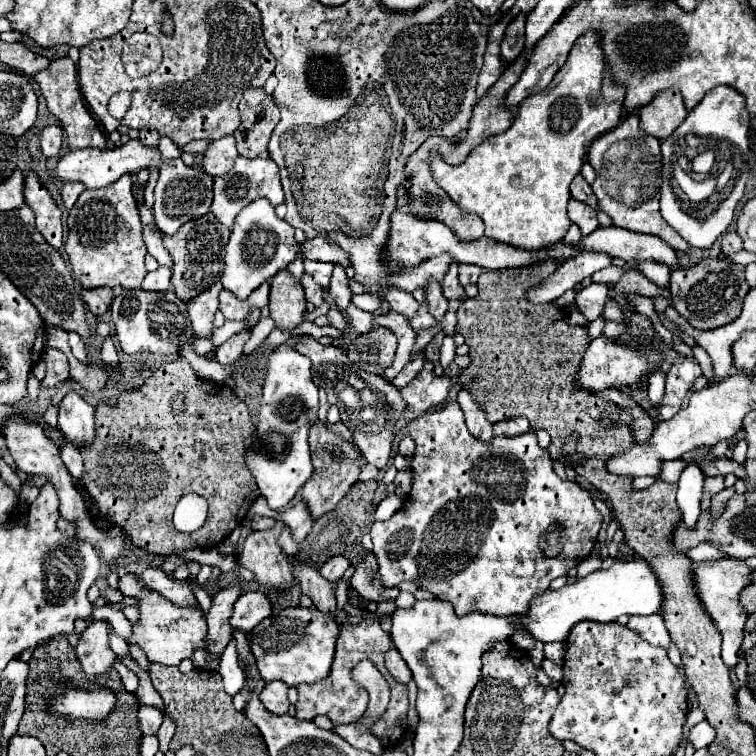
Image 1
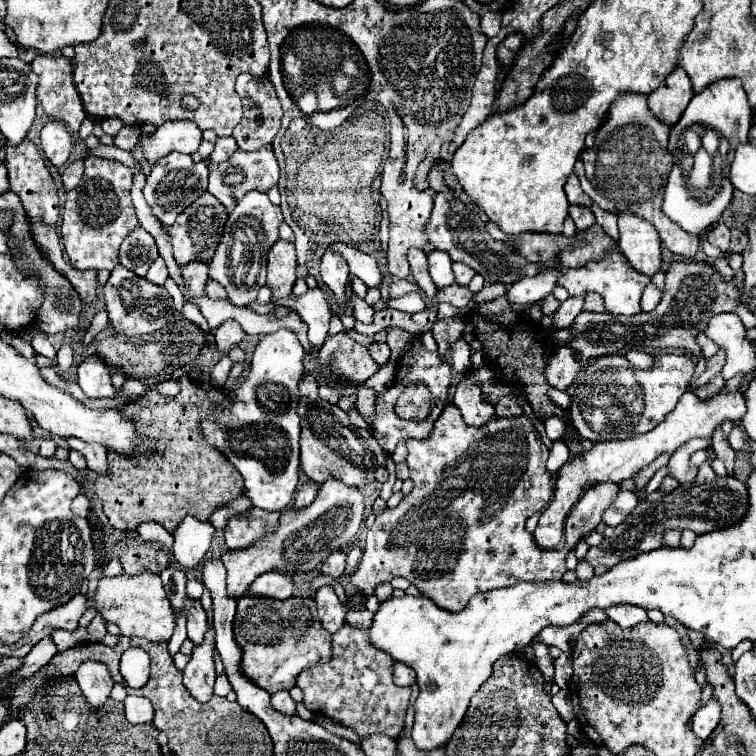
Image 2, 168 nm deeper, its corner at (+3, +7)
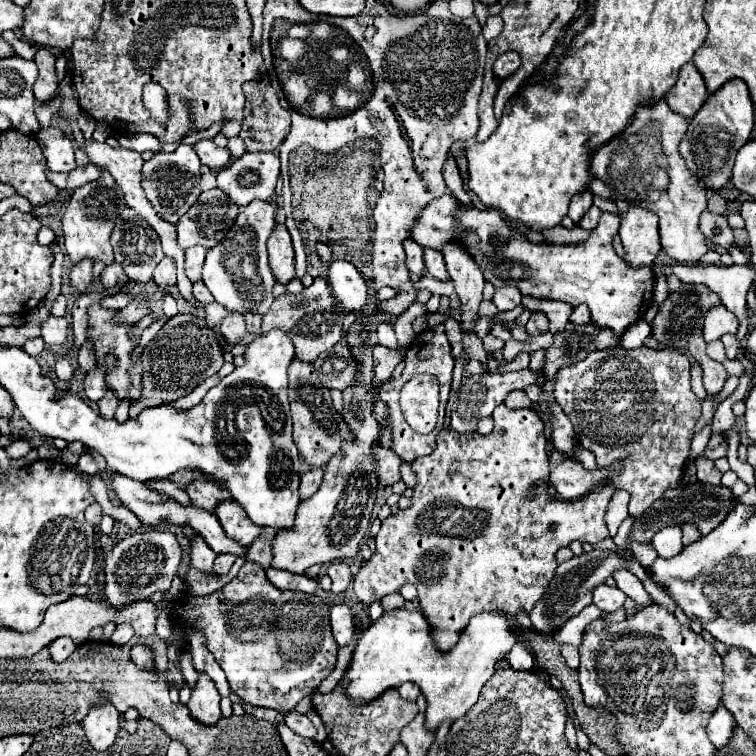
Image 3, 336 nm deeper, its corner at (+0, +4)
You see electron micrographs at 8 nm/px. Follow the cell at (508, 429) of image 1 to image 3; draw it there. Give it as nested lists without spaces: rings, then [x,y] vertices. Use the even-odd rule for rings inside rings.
[[[512,391],[512,393],[506,397],[504,405],[506,405],[508,409],[526,409],[526,407],[532,407],[532,401],[528,399],[528,395],[526,395],[524,391]]]

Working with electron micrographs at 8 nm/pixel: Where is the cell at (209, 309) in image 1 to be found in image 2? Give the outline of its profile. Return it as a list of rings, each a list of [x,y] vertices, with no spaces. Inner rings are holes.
[[[189,262],[189,264],[185,264],[183,278],[185,278],[185,288],[193,296],[205,296],[205,284],[209,280],[205,262]]]

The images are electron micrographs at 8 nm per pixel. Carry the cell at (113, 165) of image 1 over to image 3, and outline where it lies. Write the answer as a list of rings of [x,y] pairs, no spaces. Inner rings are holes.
[[[200,139],[200,141],[196,141],[192,147],[194,147],[194,151],[198,153],[200,161],[202,161],[204,165],[208,165],[212,171],[218,171],[218,169],[222,169],[224,165],[230,163],[228,151],[216,147],[212,139]]]

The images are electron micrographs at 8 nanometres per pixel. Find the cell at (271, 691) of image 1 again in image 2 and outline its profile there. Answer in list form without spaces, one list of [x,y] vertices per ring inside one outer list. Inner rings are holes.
[[[285,690],[273,694],[273,696],[271,696],[271,704],[273,704],[275,710],[279,710],[281,714],[289,714],[289,716],[295,716],[295,714],[297,714],[297,706],[295,706],[293,698],[289,696],[289,692],[285,692]]]

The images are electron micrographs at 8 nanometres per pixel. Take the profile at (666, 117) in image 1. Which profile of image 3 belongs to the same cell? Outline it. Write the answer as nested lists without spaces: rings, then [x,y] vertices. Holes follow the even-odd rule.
[[[692,63],[684,65],[680,69],[676,85],[666,93],[664,101],[670,105],[670,109],[684,119],[692,119],[696,111],[702,107],[704,99],[708,97],[708,91],[704,87],[704,79],[700,79],[700,73]]]

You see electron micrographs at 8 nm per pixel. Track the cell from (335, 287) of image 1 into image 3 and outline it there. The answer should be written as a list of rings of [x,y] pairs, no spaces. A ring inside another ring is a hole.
[[[380,321],[376,323],[376,337],[378,337],[378,343],[388,347],[388,349],[396,349],[398,347],[398,341],[396,341],[396,335],[392,331],[392,325],[388,321]]]

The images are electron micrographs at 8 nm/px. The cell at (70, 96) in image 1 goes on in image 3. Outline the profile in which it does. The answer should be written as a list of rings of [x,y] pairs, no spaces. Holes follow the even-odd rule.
[[[38,49],[34,57],[38,65],[38,81],[34,83],[34,95],[36,101],[46,105],[50,103],[58,93],[58,75],[56,75],[56,59],[50,55],[48,49]]]

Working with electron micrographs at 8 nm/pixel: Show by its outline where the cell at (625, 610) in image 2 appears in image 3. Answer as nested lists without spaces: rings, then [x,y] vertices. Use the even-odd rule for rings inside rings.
[[[600,585],[594,591],[594,605],[604,609],[604,611],[618,611],[618,609],[622,609],[624,601],[626,601],[626,595],[618,587]]]

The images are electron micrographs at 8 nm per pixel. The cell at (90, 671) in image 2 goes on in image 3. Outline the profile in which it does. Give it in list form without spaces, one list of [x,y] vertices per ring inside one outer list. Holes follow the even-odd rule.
[[[102,697],[98,701],[98,705],[90,707],[82,725],[84,725],[86,737],[92,743],[92,747],[96,747],[98,751],[104,751],[114,743],[114,739],[118,735],[118,729],[120,729],[118,711],[110,703],[108,697]]]

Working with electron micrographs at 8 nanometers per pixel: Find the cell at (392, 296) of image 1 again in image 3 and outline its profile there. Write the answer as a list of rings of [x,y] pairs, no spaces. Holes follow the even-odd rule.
[[[252,201],[240,209],[234,225],[226,237],[206,253],[202,267],[202,281],[214,295],[216,303],[224,305],[228,311],[256,311],[264,313],[272,305],[272,287],[276,283],[266,255],[266,241],[276,227],[278,205],[268,201]]]

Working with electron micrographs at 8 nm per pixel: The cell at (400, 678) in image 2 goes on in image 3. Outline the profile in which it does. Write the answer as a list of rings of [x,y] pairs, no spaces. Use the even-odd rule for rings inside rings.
[[[402,683],[402,685],[398,687],[398,693],[400,693],[402,699],[414,701],[414,699],[420,695],[420,687],[418,687],[416,683]]]

